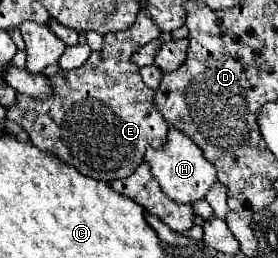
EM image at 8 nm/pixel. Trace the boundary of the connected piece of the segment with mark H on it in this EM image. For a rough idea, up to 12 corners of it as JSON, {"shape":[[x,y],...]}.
{"shape":[[183,131],[145,161],[177,203],[203,199],[217,171]]}

